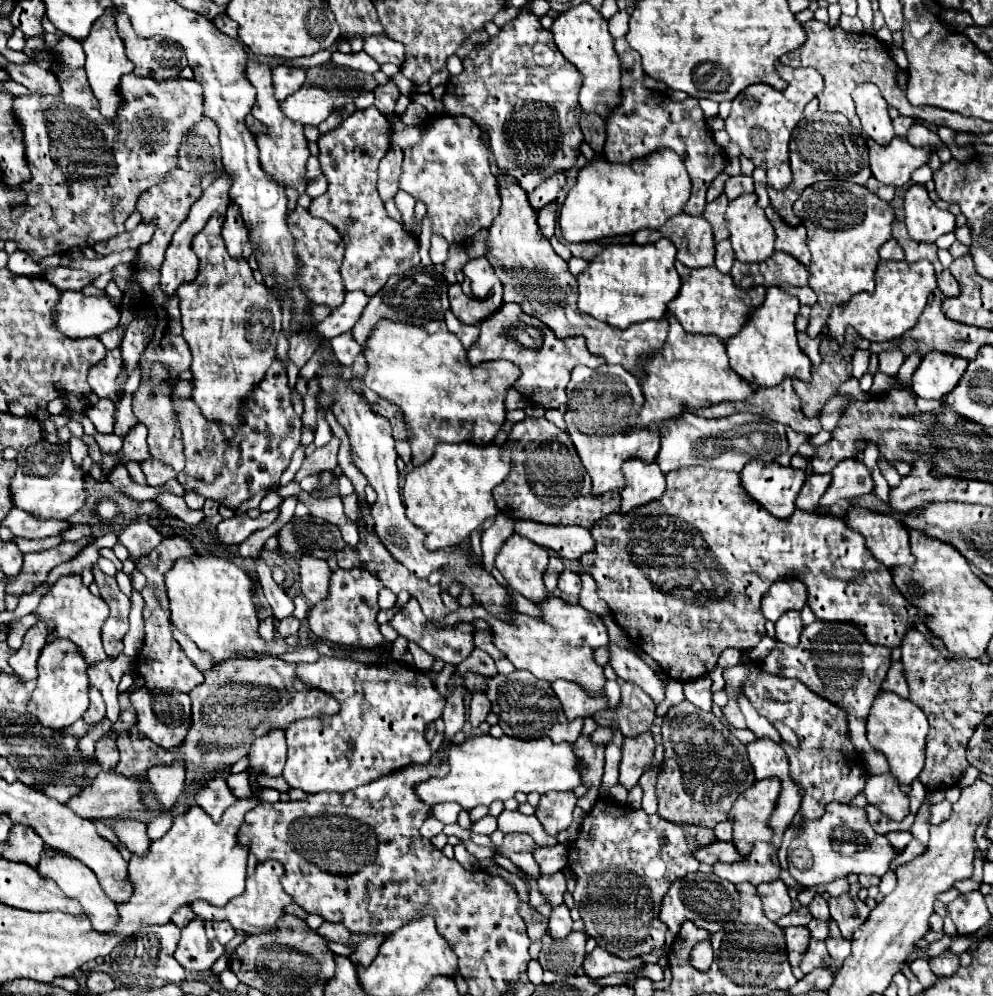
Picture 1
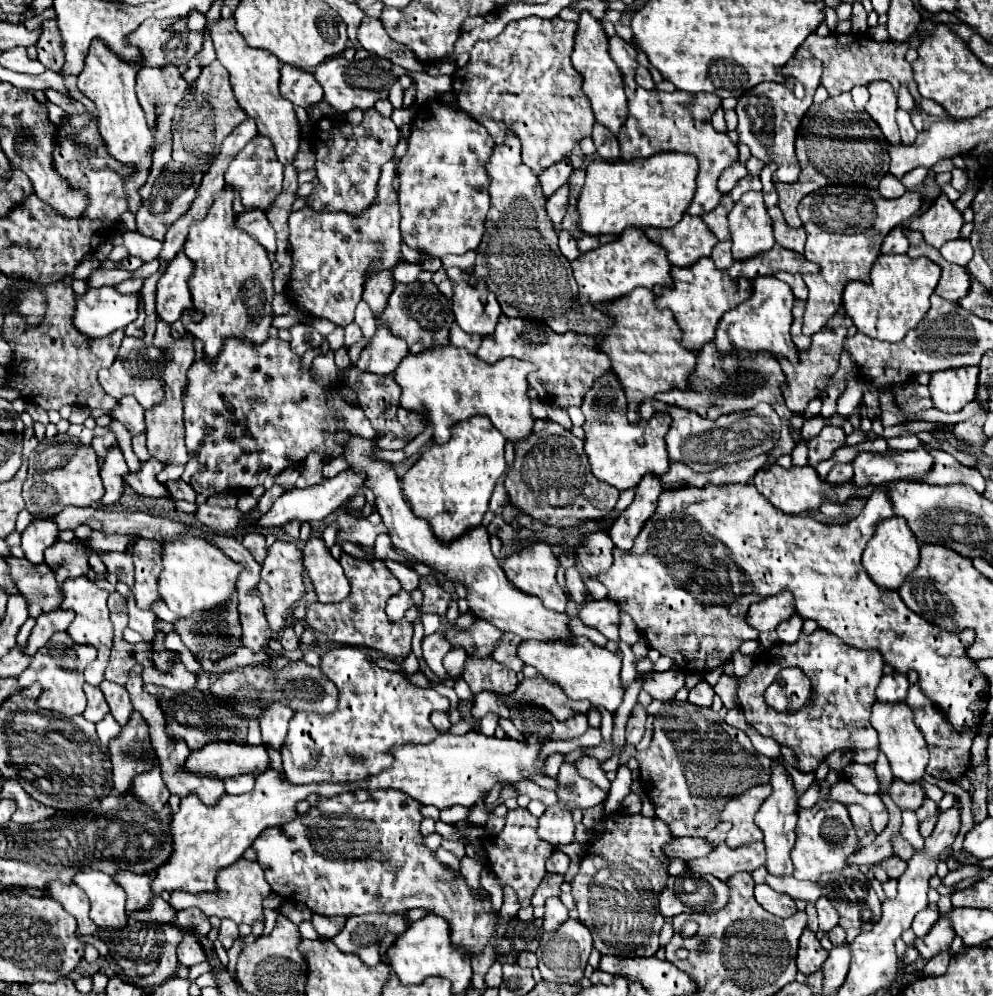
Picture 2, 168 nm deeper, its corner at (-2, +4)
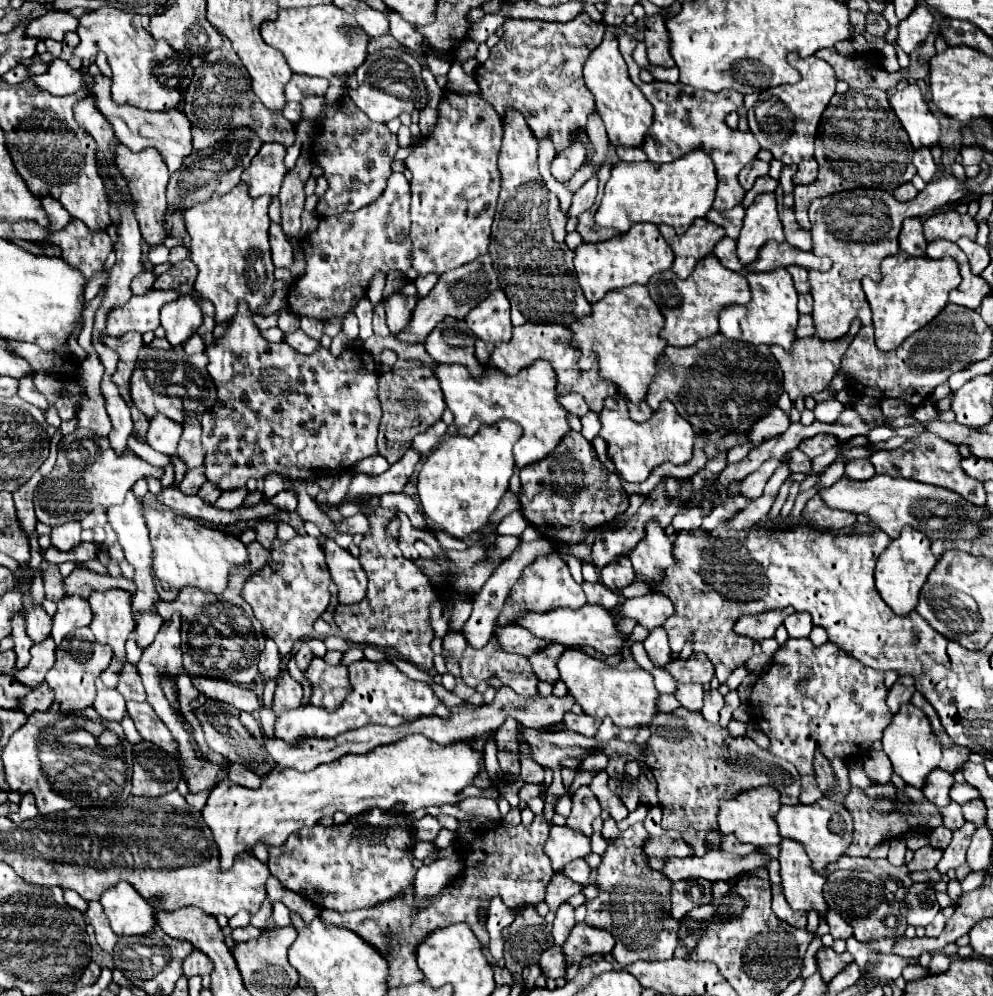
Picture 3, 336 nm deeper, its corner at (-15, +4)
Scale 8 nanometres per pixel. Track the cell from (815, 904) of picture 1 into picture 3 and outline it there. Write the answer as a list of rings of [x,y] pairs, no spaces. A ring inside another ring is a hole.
[[[829,910],[829,914],[827,914],[827,924],[829,924],[829,934],[837,940],[837,938],[841,938],[841,940],[847,940],[847,938],[851,938],[853,936],[853,928],[849,926],[849,922],[845,922],[843,918],[841,918],[841,914],[837,914],[837,912],[833,912],[833,910]]]

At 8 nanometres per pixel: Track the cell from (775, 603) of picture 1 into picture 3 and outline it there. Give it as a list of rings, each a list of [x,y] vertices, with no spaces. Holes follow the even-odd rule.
[[[783,608],[783,610],[769,610],[761,614],[747,614],[737,618],[733,632],[739,636],[747,636],[755,642],[763,642],[767,638],[775,636],[775,630],[783,624],[787,616],[791,616],[795,610],[793,608]]]

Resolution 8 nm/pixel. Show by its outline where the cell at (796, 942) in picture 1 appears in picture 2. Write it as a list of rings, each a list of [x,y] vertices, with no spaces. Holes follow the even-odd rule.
[[[806,928],[806,932],[802,932],[802,940],[798,946],[798,958],[796,958],[798,970],[804,974],[812,974],[822,968],[826,958],[828,958],[828,952],[820,946],[816,934],[810,928]]]

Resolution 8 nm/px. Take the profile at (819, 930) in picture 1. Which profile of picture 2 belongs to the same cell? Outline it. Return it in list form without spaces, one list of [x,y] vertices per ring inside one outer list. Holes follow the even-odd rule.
[[[836,926],[836,928],[834,928],[834,930],[830,930],[830,932],[822,932],[822,930],[818,930],[818,932],[816,932],[816,936],[818,936],[818,938],[820,938],[820,936],[826,936],[834,946],[836,946],[836,944],[844,944],[844,942],[846,942],[846,932],[842,930],[842,926]]]

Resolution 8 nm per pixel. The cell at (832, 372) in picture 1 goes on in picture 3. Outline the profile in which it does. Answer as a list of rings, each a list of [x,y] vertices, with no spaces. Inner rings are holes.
[[[859,320],[851,322],[851,328],[849,328],[847,336],[845,338],[839,338],[835,342],[823,342],[819,338],[813,338],[811,342],[809,342],[809,338],[795,340],[791,352],[787,352],[787,350],[783,350],[779,346],[771,346],[771,354],[777,358],[777,362],[781,362],[783,388],[789,394],[791,400],[795,400],[799,394],[811,396],[811,392],[821,392],[831,382],[831,378],[839,370],[839,364],[841,364],[841,358],[843,358],[847,346],[851,344],[851,340],[859,332],[859,328],[861,328],[861,322]],[[809,356],[811,356],[811,360],[809,360]]]

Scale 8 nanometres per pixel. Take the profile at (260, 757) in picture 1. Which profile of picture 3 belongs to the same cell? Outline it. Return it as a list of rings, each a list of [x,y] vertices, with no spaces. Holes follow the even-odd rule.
[[[281,670],[281,676],[277,680],[275,688],[275,700],[273,700],[273,712],[281,714],[291,708],[299,708],[303,698],[303,688],[299,682],[295,682],[287,670]]]

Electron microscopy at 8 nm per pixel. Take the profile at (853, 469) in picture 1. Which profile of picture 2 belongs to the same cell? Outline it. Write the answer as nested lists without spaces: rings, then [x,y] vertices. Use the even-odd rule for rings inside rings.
[[[918,446],[912,452],[862,452],[854,458],[854,478],[852,484],[856,488],[868,488],[868,486],[880,486],[892,480],[908,480],[908,478],[920,478],[924,476],[932,466],[932,456]]]

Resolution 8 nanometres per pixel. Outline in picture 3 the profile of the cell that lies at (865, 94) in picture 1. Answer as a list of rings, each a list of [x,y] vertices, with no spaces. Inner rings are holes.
[[[909,84],[903,90],[897,90],[889,98],[895,114],[899,116],[903,128],[907,130],[913,148],[931,148],[940,144],[939,120],[929,110],[927,102],[921,96],[917,84]]]

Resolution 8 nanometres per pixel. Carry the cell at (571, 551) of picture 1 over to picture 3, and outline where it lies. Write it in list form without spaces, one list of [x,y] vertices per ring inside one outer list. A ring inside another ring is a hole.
[[[627,556],[617,558],[615,562],[611,562],[601,570],[601,582],[611,590],[621,590],[629,586],[633,580],[635,580],[635,570]]]

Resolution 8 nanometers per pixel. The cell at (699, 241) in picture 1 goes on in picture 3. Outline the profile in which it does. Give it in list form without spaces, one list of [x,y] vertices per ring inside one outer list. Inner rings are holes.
[[[697,218],[683,236],[677,236],[675,230],[667,224],[659,226],[659,230],[675,254],[675,262],[673,262],[671,270],[679,278],[687,278],[693,272],[695,264],[703,256],[711,254],[715,244],[725,236],[723,228],[719,228],[717,224],[713,224],[705,218]]]

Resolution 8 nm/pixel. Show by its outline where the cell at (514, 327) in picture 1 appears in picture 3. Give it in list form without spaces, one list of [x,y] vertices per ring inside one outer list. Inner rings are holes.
[[[523,324],[523,326],[517,326],[517,328],[513,328],[513,338],[509,342],[501,342],[501,344],[495,346],[495,350],[491,354],[491,364],[497,370],[513,376],[521,368],[531,366],[535,360],[547,360],[553,366],[553,370],[559,378],[559,392],[561,394],[567,394],[567,392],[583,394],[589,408],[593,412],[601,412],[603,410],[603,400],[611,394],[617,394],[617,386],[603,380],[603,378],[591,380],[591,378],[583,376],[583,372],[577,364],[581,352],[571,346],[571,336],[573,336],[571,330],[565,328],[565,326],[559,326],[559,324]]]

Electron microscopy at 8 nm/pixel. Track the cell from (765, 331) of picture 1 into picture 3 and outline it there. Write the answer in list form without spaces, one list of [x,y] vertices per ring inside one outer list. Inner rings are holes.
[[[775,268],[771,272],[745,272],[745,278],[751,286],[751,302],[733,304],[723,308],[719,314],[719,330],[731,340],[743,340],[749,344],[777,344],[783,350],[789,350],[795,340],[797,328],[797,292],[793,288],[791,274],[785,268]]]

